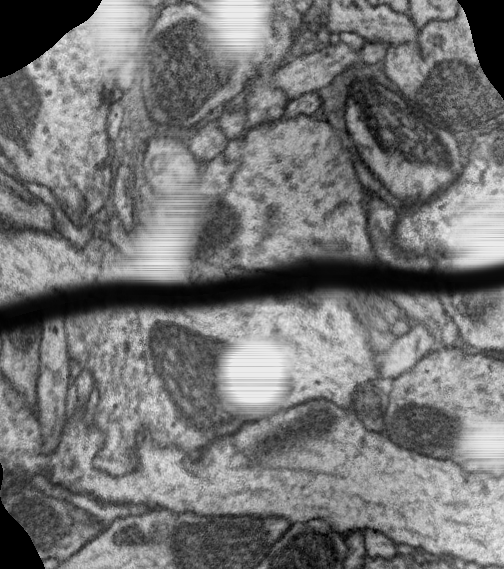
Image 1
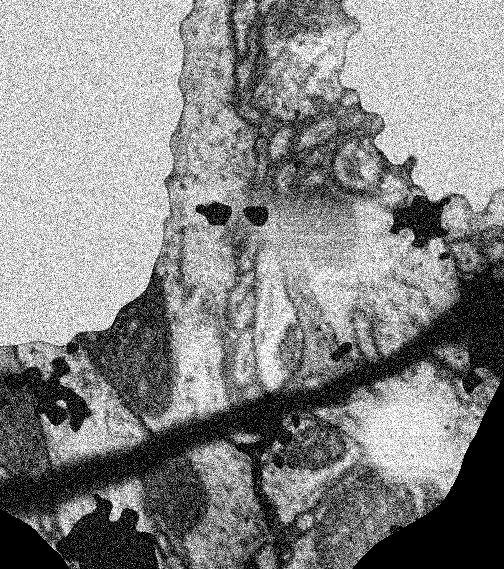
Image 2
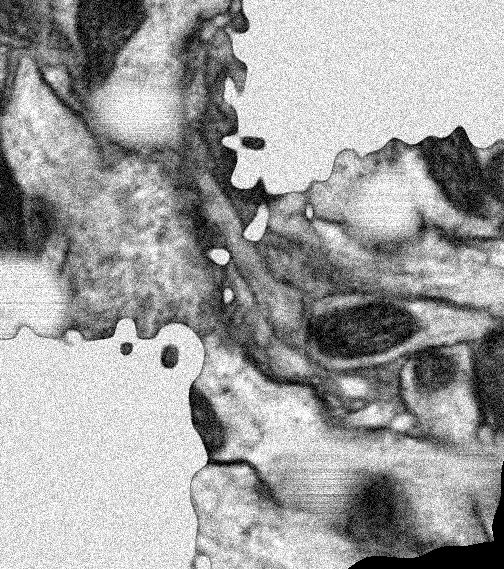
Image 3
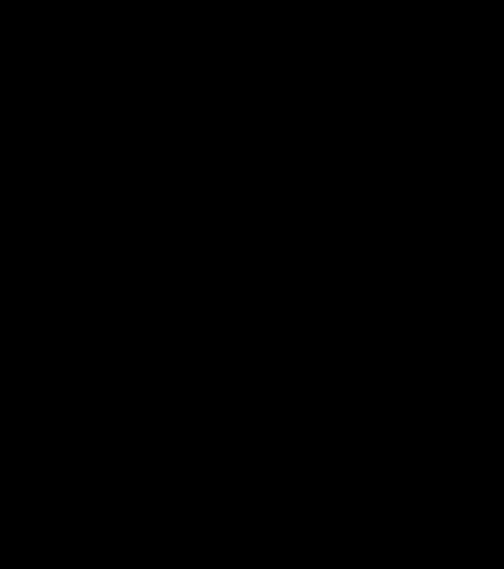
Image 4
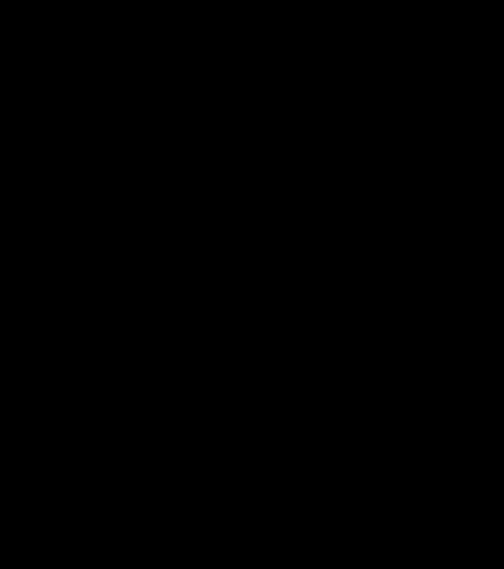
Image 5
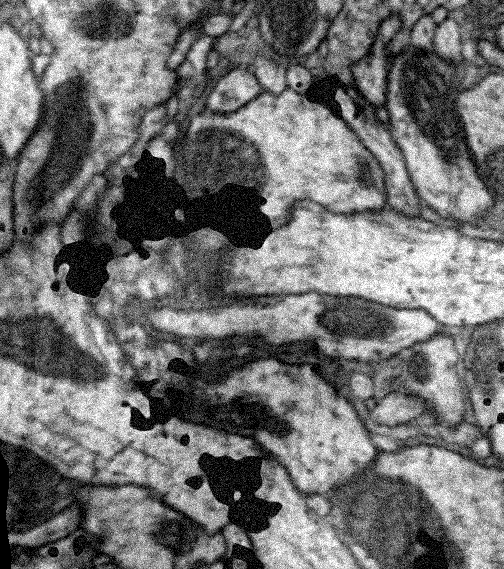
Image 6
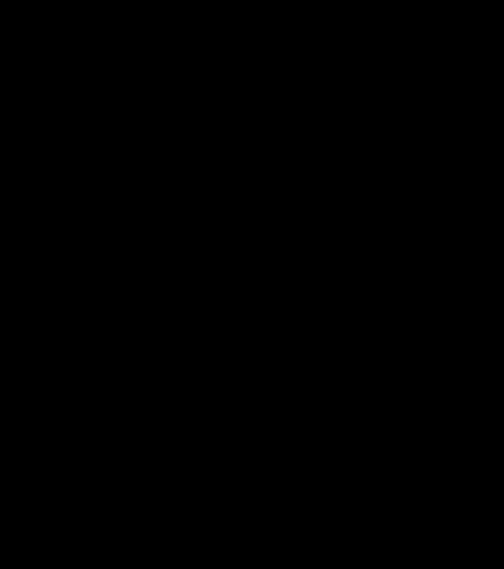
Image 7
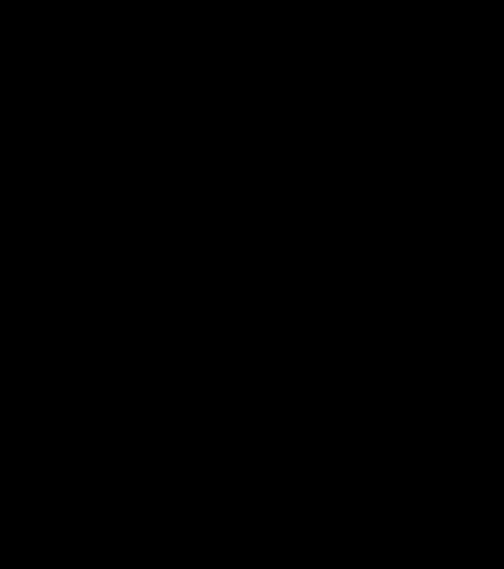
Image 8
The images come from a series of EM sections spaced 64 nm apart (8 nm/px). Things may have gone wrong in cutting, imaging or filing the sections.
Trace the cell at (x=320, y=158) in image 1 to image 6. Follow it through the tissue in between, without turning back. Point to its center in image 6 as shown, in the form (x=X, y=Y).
(x=256, y=163)

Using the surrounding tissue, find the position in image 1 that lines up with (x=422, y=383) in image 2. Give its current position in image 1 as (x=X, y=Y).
(x=446, y=206)

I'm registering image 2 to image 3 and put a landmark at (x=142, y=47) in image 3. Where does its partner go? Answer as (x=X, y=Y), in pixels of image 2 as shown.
(x=323, y=45)

